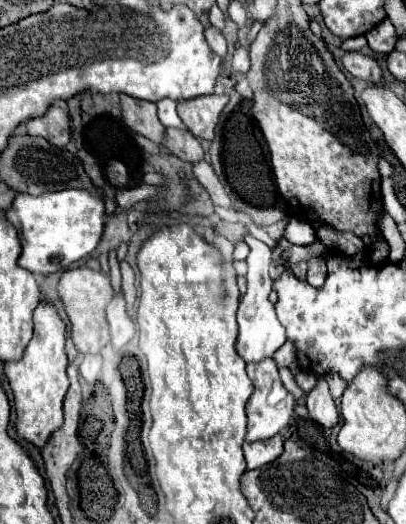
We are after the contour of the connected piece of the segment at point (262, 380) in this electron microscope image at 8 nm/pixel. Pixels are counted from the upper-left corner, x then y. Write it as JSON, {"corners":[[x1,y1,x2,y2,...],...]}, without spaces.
{"corners":[[272,357,256,361,256,363,248,363,246,371,248,371,248,377,254,383,254,395,246,403,246,415,248,415,246,441,254,443,254,441,260,441,260,439,270,439,270,437,278,435,282,429,286,429,292,421,296,401,294,401,292,393,284,387,284,383,278,375,278,367,276,367]]}

